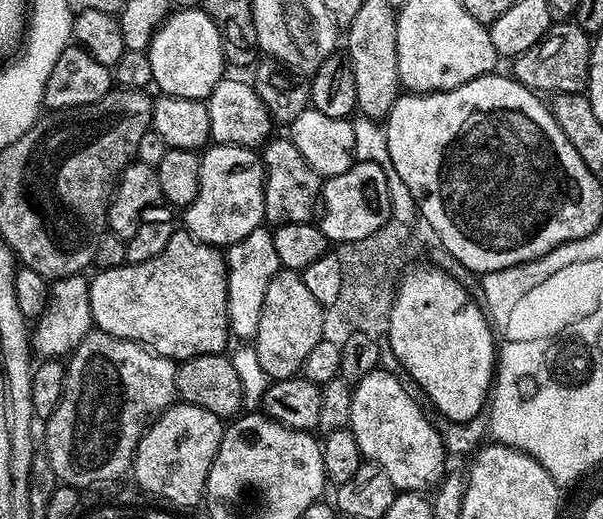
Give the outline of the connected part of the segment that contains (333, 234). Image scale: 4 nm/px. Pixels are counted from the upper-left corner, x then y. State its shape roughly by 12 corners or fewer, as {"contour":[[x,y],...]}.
{"contour":[[354,161],[324,179],[319,225],[333,244],[388,223],[385,170]]}

